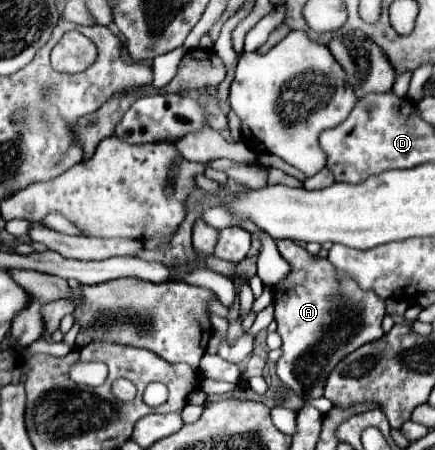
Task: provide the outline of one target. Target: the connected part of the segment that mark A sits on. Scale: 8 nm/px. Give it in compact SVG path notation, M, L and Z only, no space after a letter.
M279 240L281 256L291 264L291 274L275 288L275 322L283 340L283 356L277 362L277 376L301 398L323 396L329 372L347 354L363 344L375 342L381 334L385 302L375 292L363 292L353 280L335 280L329 260L317 260L291 240Z

